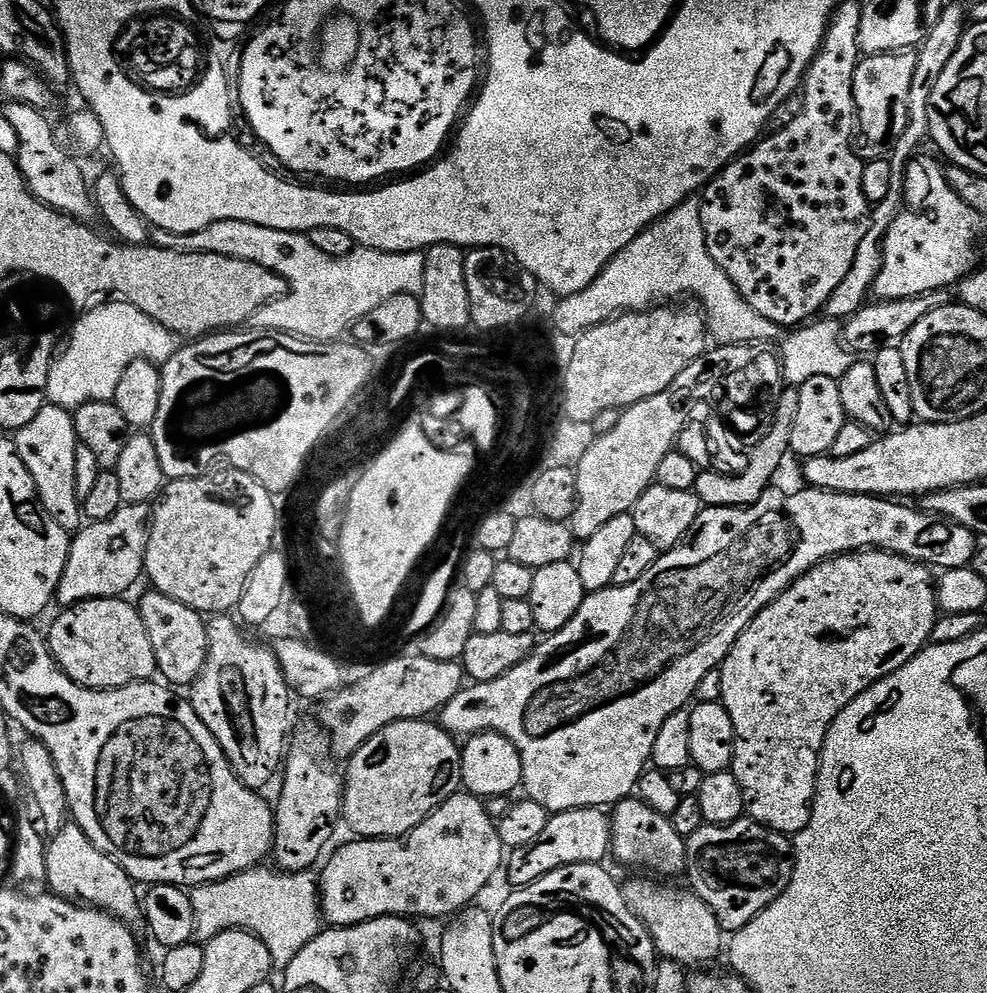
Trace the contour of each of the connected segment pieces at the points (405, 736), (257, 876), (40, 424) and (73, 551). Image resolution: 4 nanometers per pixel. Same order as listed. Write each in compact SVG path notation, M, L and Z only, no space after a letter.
M427 719L399 720L378 730L378 734L371 736L347 761L348 773L345 771L342 776L343 823L348 823L360 838L403 838L413 832L431 812L461 791L461 749L458 744L456 748L455 742L457 743L439 723L429 722Z
M257 866L248 868L244 872L239 872L233 876L228 876L225 880L216 880L213 884L198 884L191 889L190 895L192 897L192 905L194 906L194 937L197 941L207 942L213 940L218 934L223 932L235 932L237 930L242 932L249 932L259 938L259 940L270 950L270 958L273 965L277 969L284 969L287 964L294 962L294 958L298 958L298 954L311 942L311 940L319 936L322 931L322 913L320 910L320 881L315 871L309 870L306 872L286 872L277 870L275 867L264 868L265 866Z
M45 404L30 426L15 433L14 443L26 470L30 470L30 478L34 478L41 509L58 522L58 526L70 534L75 533L82 524L82 501L78 498L78 490L74 490L74 454L78 441L73 413L56 404Z
M124 504L110 519L81 527L71 537L66 570L62 570L62 582L58 582L55 603L71 606L84 600L123 597L124 591L139 576L141 579L144 572L149 527L148 504Z

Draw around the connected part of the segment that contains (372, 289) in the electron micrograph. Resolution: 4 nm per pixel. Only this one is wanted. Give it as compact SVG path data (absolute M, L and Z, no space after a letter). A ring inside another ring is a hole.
M214 222L206 226L206 230L198 230L194 234L174 234L161 228L152 228L150 240L153 245L173 250L183 250L186 254L218 254L226 258L238 258L246 262L255 262L258 266L266 266L266 270L277 274L288 284L288 294L281 300L262 306L251 318L253 329L261 332L289 332L302 340L313 342L336 342L340 336L357 324L374 306L382 306L386 298L394 298L394 294L410 294L419 296L424 281L424 252L379 252L373 248L356 246L345 257L331 257L322 250L316 249L307 235L298 232L283 232L266 226L258 226L250 222Z

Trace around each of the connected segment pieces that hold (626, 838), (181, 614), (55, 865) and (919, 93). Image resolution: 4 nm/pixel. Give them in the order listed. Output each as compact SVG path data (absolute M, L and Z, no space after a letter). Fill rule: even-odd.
M629 798L615 805L611 813L613 857L617 856L624 864L632 868L645 868L645 873L656 878L685 875L688 867L688 845L685 837L674 830L671 819L646 806L639 798Z
M148 590L138 600L138 607L146 634L150 634L150 646L154 646L157 673L172 686L195 684L208 661L208 626L205 617L186 606L186 602L178 602L155 590Z
M75 822L65 823L51 839L46 844L45 866L47 887L55 895L90 908L99 908L101 912L107 912L109 916L115 916L129 926L141 923L141 893L136 893L137 885L132 877L126 874L126 870L122 870L122 866L118 866L118 862L114 862L114 858L102 854L102 850L98 850L98 846L86 838Z
M948 2L945 4L944 12L938 18L938 22L934 23L934 28L930 30L929 36L925 38L924 43L919 46L918 51L915 53L916 73L914 74L914 82L908 99L910 110L908 111L906 134L902 134L902 138L898 138L898 142L890 153L892 161L890 194L886 194L886 198L882 198L882 202L878 202L871 209L866 238L862 238L862 243L858 246L858 254L854 254L854 266L850 266L850 274L846 274L846 278L842 278L838 290L834 290L834 294L830 294L826 312L833 320L847 321L848 317L852 316L859 308L864 307L866 301L872 296L872 287L882 270L884 239L894 222L894 218L900 212L900 205L904 202L904 174L907 172L909 164L919 153L916 151L919 150L920 143L929 139L927 110L930 109L930 98L934 93L934 86L937 85L938 78L941 77L942 72L949 65L950 58L954 57L954 52L958 50L959 43L962 42L964 37L964 29L969 27L969 24L969 9L967 12L962 5Z

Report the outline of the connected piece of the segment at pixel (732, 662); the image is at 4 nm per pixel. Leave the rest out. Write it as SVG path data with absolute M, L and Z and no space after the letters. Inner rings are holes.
M861 550L843 556L831 557L797 578L773 604L767 604L752 619L750 626L746 626L743 634L736 639L718 671L722 674L720 700L724 709L730 714L730 722L734 722L734 734L736 735L736 749L730 770L734 774L734 778L738 778L738 786L742 786L744 811L747 819L754 820L762 827L769 828L771 832L780 832L789 838L795 837L797 832L806 830L812 817L812 803L816 797L820 751L834 718L838 718L838 714L842 714L842 710L846 706L850 706L850 702L854 702L854 698L858 698L858 694L862 694L882 678L894 674L894 670L906 666L906 662L910 662L910 658L914 658L921 650L928 647L931 641L932 631L938 619L936 584L934 576L932 580L932 572L933 569L929 565L921 564L918 560L908 560L894 552L883 550Z

